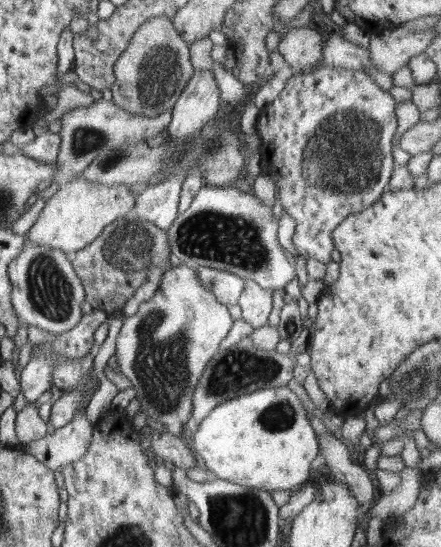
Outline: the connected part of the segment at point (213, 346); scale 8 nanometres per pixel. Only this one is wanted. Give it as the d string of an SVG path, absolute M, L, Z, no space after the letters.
M174 261L170 270L163 271L160 288L154 296L142 302L136 314L124 318L116 339L115 355L119 368L132 382L141 410L154 422L162 422L168 433L180 436L184 425L189 425L196 385L206 365L219 351L219 346L232 328L233 321L228 307L200 282L194 268L177 261Z

